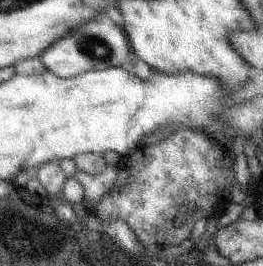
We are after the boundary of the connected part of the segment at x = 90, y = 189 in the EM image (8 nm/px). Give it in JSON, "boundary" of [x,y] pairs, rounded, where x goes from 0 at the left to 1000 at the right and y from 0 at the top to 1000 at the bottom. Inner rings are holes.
{"boundary":[[[411,620],[376,658],[346,658],[308,635],[289,635],[278,669],[297,673],[319,695],[316,767],[338,801],[433,699],[445,654],[445,628]]]}

